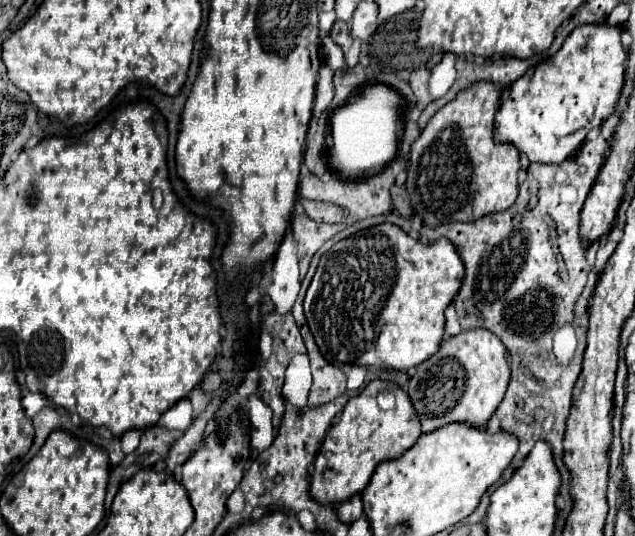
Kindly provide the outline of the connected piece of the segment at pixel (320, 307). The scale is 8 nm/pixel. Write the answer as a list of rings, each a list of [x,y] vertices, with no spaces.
[[[382,223],[338,241],[322,255],[304,297],[306,321],[320,353],[334,367],[360,365],[408,371],[440,349],[444,339],[444,309],[460,289],[462,277],[464,263],[450,241],[440,239],[434,245],[420,243],[400,227]]]

